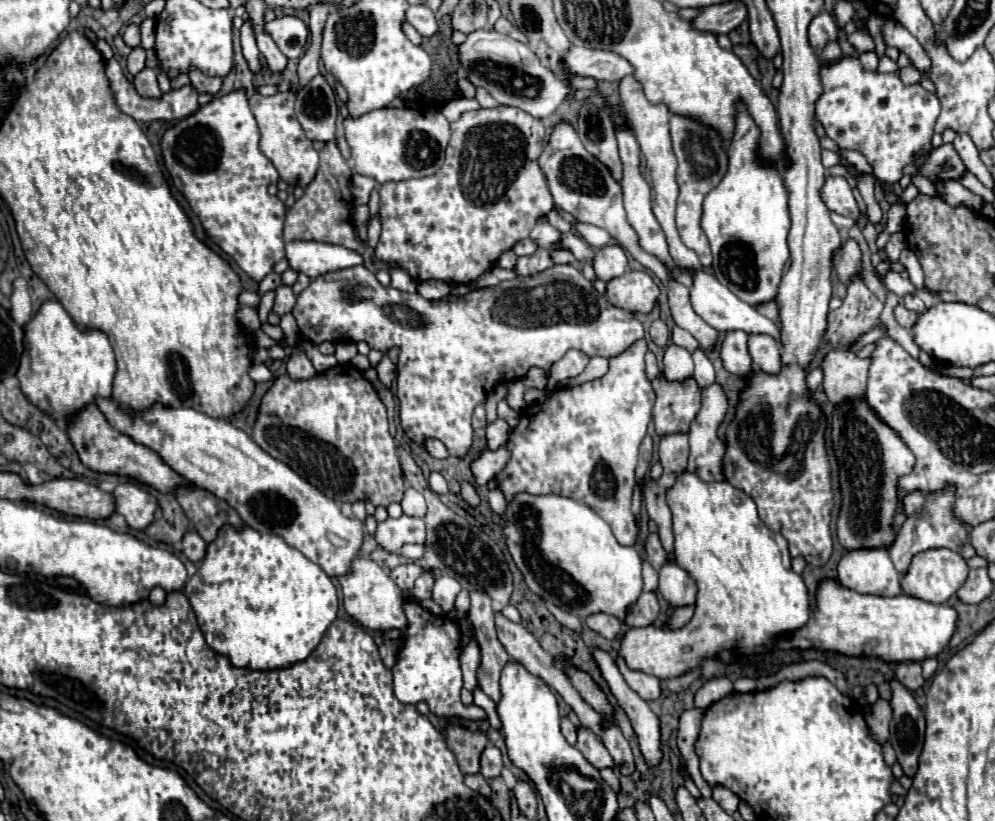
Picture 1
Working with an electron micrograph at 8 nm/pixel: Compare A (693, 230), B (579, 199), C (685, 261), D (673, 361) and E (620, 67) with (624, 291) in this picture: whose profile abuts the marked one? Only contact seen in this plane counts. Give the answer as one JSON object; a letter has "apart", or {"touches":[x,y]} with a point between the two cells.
{"A":"apart","B":{"touches":[651,275]},"C":"apart","D":"apart","E":"apart"}

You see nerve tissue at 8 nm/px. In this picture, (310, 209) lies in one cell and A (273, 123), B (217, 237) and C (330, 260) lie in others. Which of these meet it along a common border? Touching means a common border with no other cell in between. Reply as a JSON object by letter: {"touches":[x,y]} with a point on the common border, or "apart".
{"A":{"touches":[317,168]},"B":{"touches":[283,226]},"C":{"touches":[326,243]}}

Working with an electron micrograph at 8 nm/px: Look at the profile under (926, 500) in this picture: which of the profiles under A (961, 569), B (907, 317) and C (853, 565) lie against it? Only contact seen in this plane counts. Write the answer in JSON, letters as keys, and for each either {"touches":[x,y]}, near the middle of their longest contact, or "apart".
{"A":{"touches":[925,550]},"B":"apart","C":{"touches":[892,562]}}

